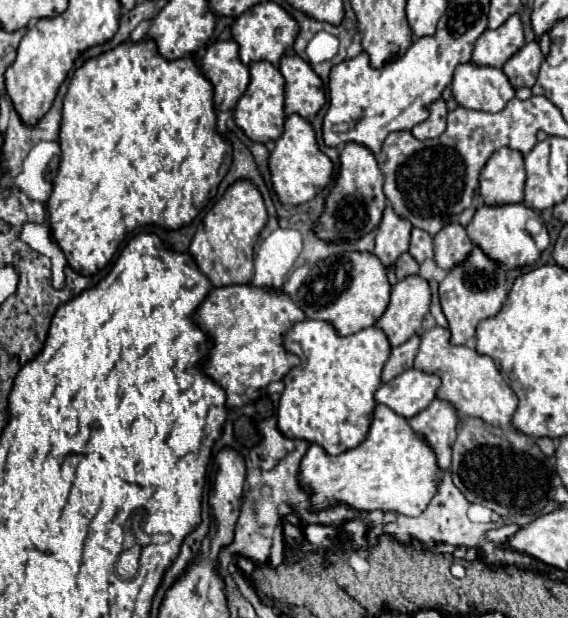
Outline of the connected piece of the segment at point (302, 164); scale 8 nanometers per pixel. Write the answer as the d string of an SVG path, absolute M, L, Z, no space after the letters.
M292 114L286 118L284 132L276 140L274 150L270 152L268 170L270 170L272 188L274 188L280 204L298 206L298 204L312 200L330 182L332 162L326 154L320 152L312 126L306 120L302 120L298 114Z

